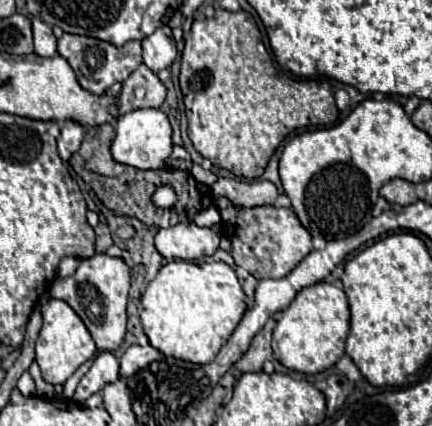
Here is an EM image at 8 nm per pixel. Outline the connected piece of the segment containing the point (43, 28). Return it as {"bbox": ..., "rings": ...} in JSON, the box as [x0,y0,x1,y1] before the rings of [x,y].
{"bbox":[33,18,57,56],"rings":[[[33,18],[33,38],[35,38],[35,54],[37,56],[55,56],[57,54],[57,38],[49,24],[39,18]]]}

